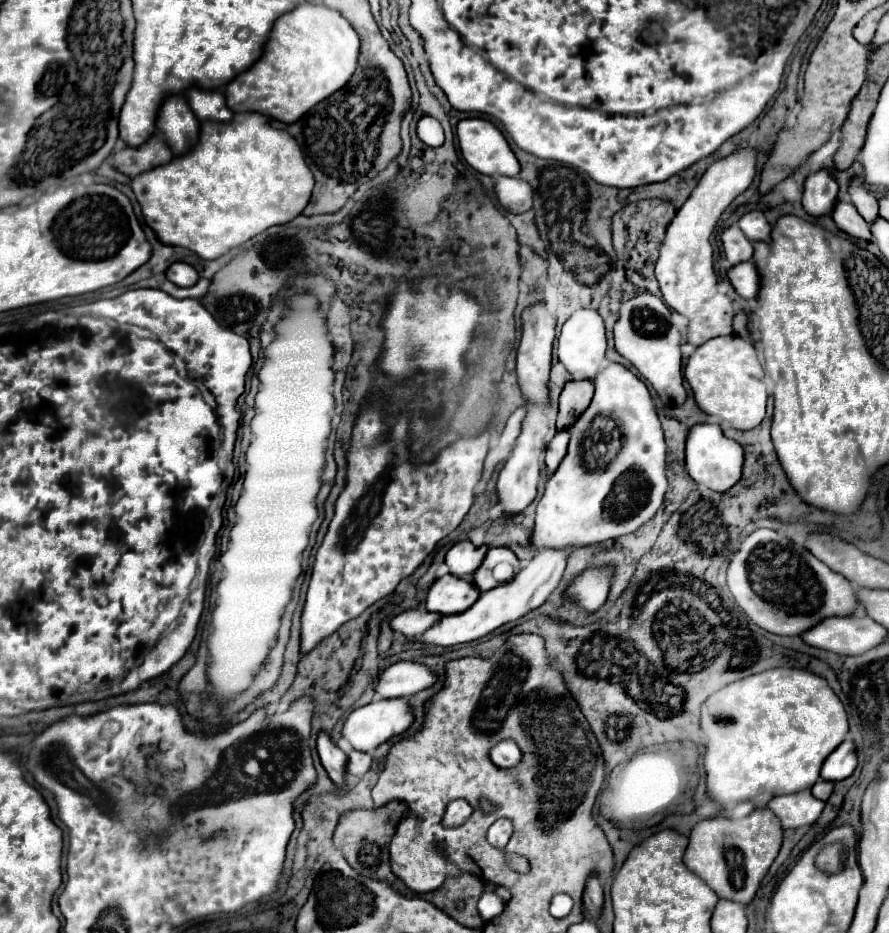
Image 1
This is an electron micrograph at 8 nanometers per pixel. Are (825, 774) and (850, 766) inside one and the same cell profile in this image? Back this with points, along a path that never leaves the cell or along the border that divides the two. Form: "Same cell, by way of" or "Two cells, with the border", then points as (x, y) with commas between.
Same cell, by way of (838, 772)

